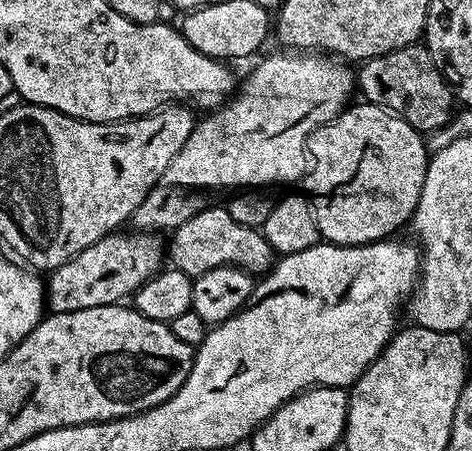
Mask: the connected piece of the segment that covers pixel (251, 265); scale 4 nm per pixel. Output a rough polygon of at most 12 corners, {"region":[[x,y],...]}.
{"region":[[204,207],[173,228],[172,266],[265,273],[275,252],[256,227]]}

